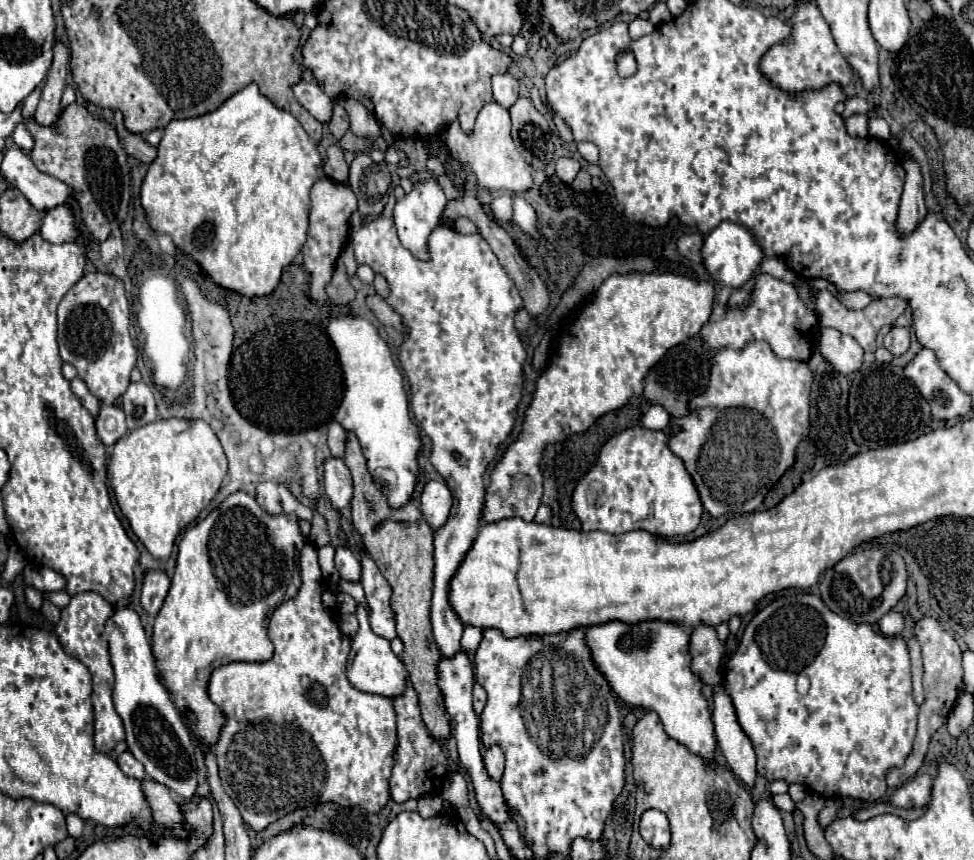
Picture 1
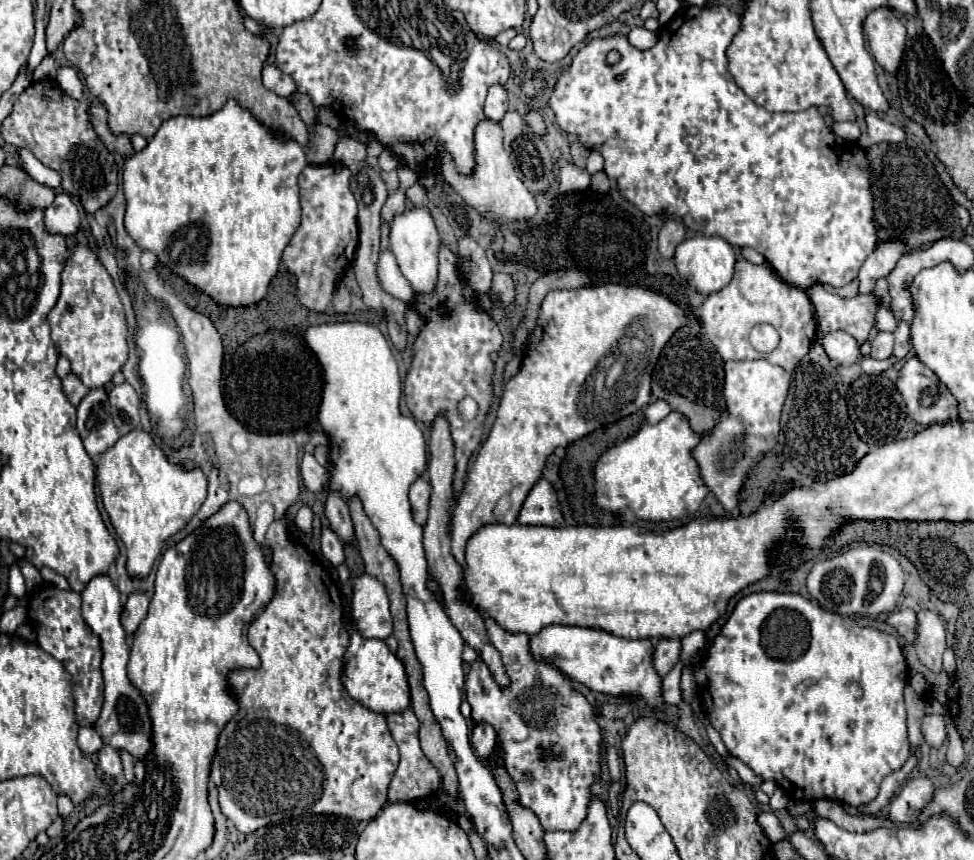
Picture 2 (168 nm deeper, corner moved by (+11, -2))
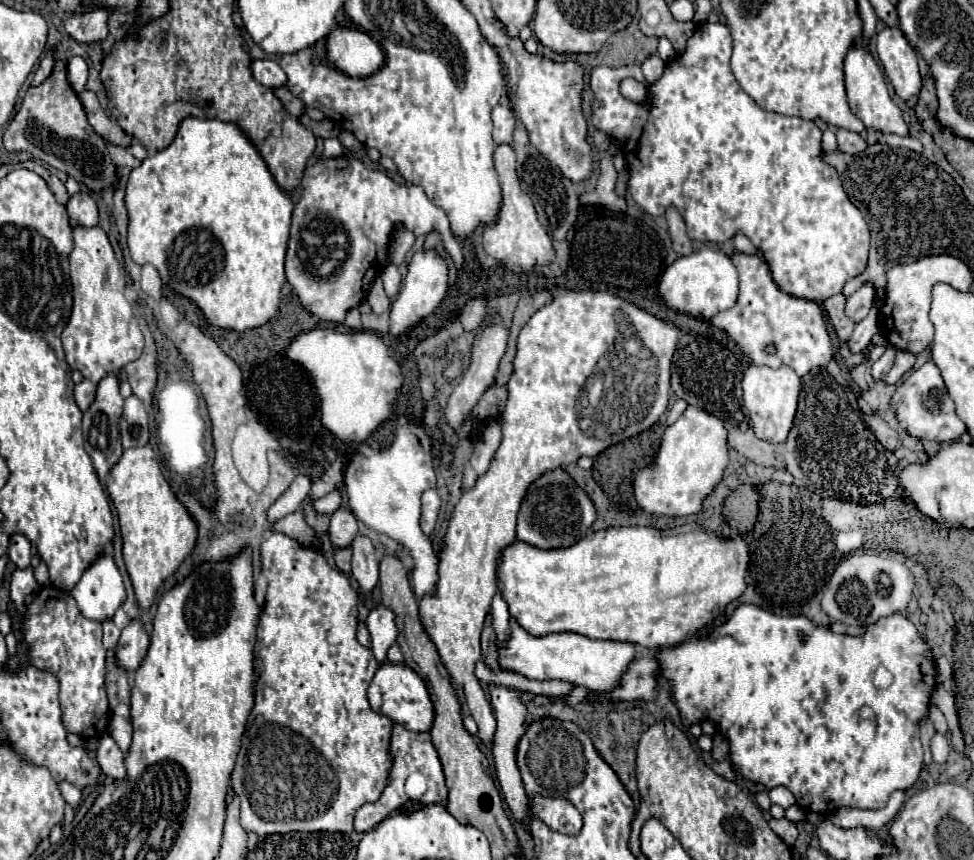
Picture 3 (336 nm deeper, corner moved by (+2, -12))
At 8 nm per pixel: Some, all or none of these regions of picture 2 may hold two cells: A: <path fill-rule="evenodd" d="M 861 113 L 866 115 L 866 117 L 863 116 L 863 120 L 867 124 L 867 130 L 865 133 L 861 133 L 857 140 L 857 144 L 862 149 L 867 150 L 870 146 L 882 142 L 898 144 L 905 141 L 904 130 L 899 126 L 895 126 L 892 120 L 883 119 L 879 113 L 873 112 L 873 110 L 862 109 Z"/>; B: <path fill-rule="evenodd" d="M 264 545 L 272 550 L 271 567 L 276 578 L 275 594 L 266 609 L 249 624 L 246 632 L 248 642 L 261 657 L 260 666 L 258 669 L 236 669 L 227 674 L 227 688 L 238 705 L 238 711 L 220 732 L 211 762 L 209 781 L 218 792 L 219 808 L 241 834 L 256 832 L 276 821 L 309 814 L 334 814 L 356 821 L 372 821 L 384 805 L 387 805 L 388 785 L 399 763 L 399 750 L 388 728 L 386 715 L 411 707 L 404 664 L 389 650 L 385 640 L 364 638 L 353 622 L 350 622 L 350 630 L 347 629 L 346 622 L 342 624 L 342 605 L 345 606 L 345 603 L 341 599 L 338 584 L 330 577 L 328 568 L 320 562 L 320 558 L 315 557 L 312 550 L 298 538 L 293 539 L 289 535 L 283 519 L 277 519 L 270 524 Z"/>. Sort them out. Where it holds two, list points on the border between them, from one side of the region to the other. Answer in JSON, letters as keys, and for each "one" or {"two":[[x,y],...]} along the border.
{"A":"one","B":{"two":[[350,630],[347,647],[343,653],[341,683],[355,699],[369,709],[385,715]]}}

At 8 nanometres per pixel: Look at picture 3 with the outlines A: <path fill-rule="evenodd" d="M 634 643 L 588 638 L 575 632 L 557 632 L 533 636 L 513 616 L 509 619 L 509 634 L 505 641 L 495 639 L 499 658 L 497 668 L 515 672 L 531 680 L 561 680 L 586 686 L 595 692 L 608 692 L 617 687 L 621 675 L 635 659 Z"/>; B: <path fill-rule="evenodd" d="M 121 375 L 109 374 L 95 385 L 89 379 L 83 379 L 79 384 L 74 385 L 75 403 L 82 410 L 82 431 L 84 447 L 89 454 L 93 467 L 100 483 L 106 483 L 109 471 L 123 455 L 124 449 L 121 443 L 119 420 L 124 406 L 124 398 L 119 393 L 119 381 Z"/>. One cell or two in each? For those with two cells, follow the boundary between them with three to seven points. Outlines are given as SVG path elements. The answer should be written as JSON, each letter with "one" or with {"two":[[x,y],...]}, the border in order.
{"A":"one","B":{"two":[[97,385],[94,398],[83,413]]}}

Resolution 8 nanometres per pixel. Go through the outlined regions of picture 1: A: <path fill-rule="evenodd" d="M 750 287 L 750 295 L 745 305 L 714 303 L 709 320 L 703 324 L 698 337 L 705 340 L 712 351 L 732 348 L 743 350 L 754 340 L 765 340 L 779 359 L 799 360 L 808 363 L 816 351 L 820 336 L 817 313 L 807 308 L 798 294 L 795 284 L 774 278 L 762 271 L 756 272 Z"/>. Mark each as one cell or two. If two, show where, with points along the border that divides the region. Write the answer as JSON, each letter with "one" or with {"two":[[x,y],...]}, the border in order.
{"A":"one"}

